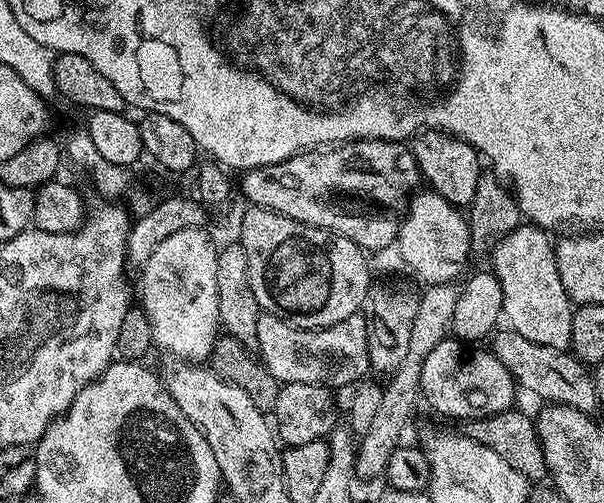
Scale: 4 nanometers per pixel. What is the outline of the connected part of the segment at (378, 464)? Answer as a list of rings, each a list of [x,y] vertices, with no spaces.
[[[437,282],[428,285],[426,289],[427,291],[415,302],[416,314],[412,320],[409,352],[406,353],[405,360],[401,361],[399,370],[390,375],[369,432],[358,439],[355,456],[356,479],[382,479],[386,475],[389,456],[398,450],[404,441],[403,433],[407,430],[407,421],[414,416],[415,405],[420,405],[421,402],[419,381],[421,380],[421,368],[425,364],[425,356],[429,356],[429,352],[433,352],[437,344],[448,341],[453,312],[457,309],[460,287],[455,282]]]

